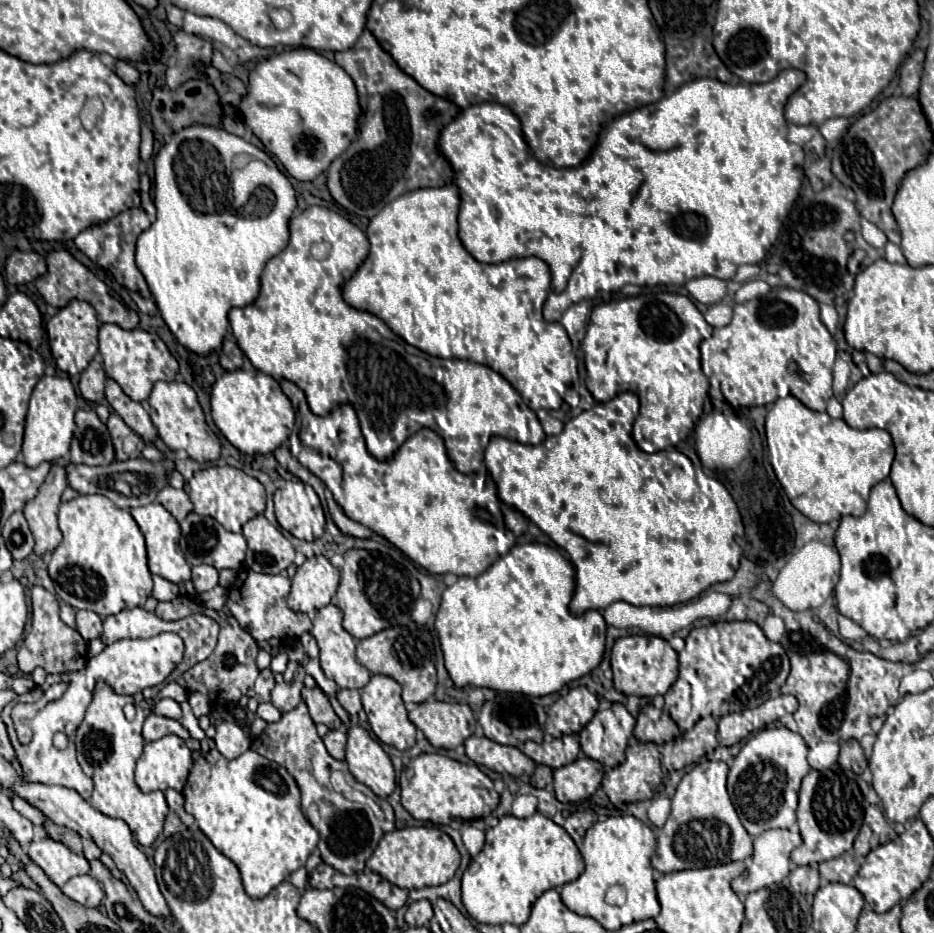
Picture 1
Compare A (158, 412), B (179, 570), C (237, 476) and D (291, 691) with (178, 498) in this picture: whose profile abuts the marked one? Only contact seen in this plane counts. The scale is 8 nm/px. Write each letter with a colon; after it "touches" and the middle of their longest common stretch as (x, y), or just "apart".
A: apart
B: touches (167, 510)
C: touches (189, 498)
D: apart

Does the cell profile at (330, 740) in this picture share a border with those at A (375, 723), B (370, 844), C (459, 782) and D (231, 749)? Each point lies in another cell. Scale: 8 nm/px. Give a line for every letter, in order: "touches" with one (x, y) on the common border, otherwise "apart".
A: apart
B: touches (329, 753)
C: apart
D: apart

